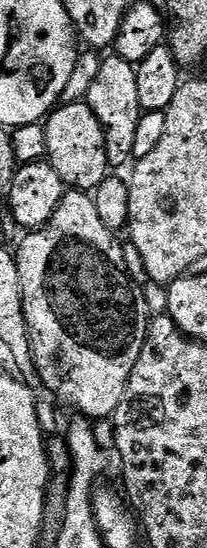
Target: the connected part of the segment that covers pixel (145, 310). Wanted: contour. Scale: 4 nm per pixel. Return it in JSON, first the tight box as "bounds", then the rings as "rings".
{"bounds":[16,191,152,419],"rings":[[[67,191],[62,196],[60,207],[52,215],[52,219],[41,229],[36,229],[25,234],[22,246],[16,249],[16,260],[20,279],[22,280],[22,302],[26,313],[26,326],[30,329],[30,346],[32,348],[32,361],[38,367],[38,373],[50,389],[58,392],[58,397],[66,405],[71,405],[74,411],[79,411],[83,416],[90,419],[96,417],[109,418],[120,407],[124,399],[124,391],[130,382],[132,367],[136,367],[136,359],[140,359],[142,348],[146,342],[146,333],[150,329],[152,312],[150,313],[150,301],[146,298],[146,293],[134,282],[134,277],[130,274],[130,269],[126,266],[126,253],[122,250],[122,245],[118,242],[119,234],[113,229],[109,229],[100,217],[100,211],[96,209],[93,196],[86,191]]]}

